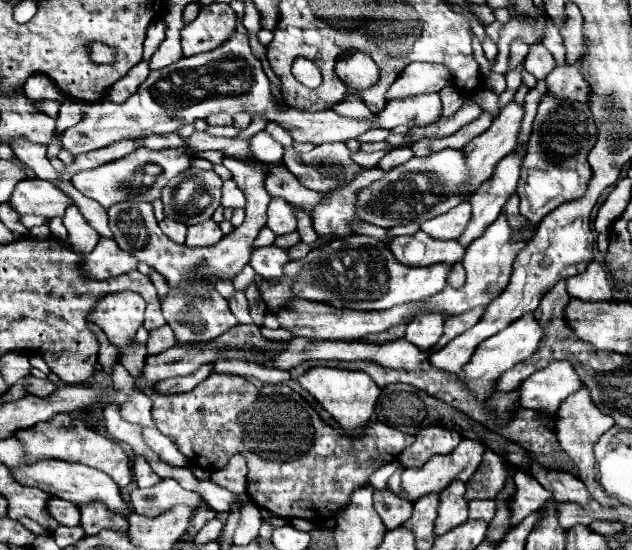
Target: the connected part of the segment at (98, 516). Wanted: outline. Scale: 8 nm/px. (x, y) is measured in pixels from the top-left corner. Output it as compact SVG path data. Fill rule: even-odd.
M88 502L88 506L80 506L80 526L86 534L98 534L104 528L126 530L128 520L120 514L108 514L102 502Z

